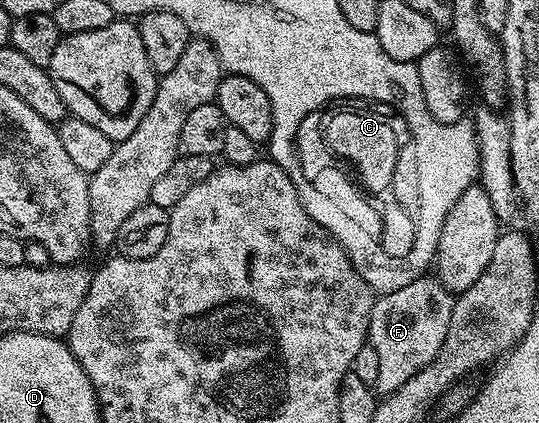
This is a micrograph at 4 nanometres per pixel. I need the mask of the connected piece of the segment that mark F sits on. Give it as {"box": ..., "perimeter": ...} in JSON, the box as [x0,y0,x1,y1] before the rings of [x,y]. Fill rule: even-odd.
{"box":[368,276,454,395],"perimeter":[[[433,276],[419,277],[401,290],[376,299],[370,314],[368,343],[380,359],[380,373],[373,385],[378,395],[395,392],[436,357],[448,336],[453,304],[454,295]]]}

